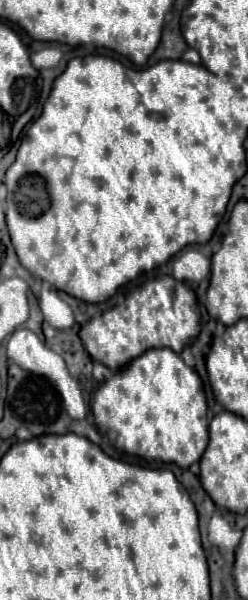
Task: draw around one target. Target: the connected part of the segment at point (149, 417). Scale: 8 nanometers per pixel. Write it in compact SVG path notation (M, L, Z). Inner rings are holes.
M148 349L110 379L102 381L92 399L94 421L118 449L144 459L160 459L190 467L208 445L206 395L198 373L172 349Z

